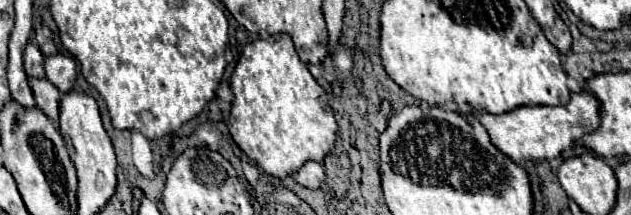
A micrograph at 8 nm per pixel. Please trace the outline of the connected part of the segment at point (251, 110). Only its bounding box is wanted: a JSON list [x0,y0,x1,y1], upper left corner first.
[230,34,336,178]

